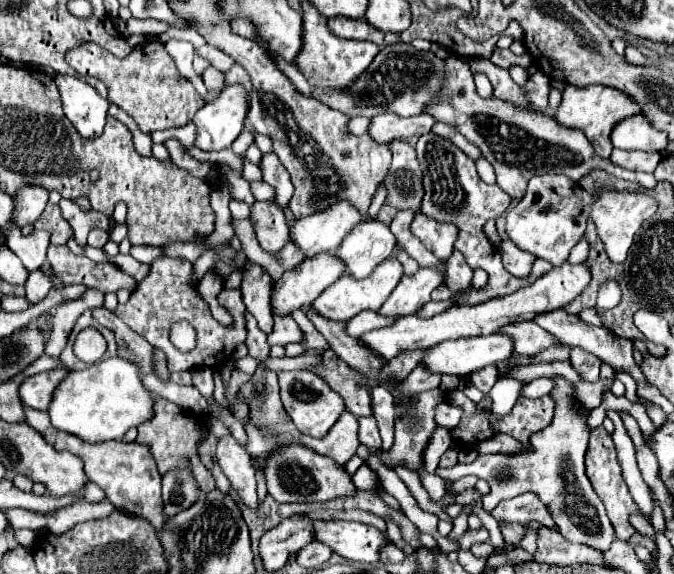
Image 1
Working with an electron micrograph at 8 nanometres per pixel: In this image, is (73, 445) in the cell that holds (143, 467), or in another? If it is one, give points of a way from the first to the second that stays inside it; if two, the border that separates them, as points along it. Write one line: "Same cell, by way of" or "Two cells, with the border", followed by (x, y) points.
Same cell, by way of (109, 452)

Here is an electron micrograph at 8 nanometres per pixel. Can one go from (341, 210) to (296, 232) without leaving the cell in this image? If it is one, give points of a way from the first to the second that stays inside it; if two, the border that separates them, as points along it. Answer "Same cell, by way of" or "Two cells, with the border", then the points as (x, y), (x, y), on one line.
Same cell, by way of (321, 231)

